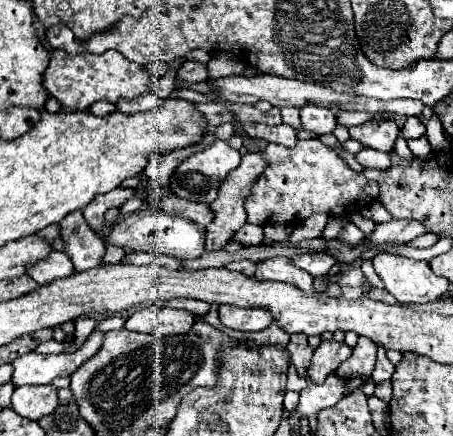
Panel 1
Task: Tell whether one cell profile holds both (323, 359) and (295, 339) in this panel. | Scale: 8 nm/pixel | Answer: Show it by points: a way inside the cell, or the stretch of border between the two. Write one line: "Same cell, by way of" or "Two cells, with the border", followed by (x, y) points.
Two cells, with the border (312, 382), (308, 374), (308, 368), (310, 367), (313, 358), (313, 350)

